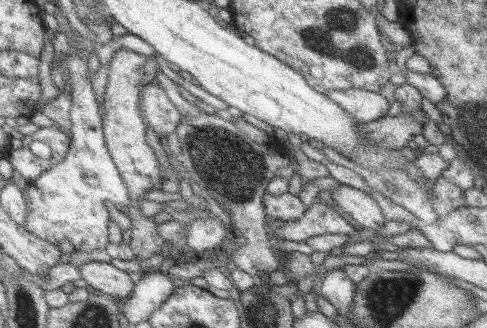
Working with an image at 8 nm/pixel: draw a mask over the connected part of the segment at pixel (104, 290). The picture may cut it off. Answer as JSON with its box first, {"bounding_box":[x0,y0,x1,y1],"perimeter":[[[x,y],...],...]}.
{"bounding_box":[78,261,134,301],"perimeter":[[[89,261],[78,266],[79,277],[95,291],[115,299],[125,301],[133,289],[134,282],[125,271],[115,268],[109,261]]]}

